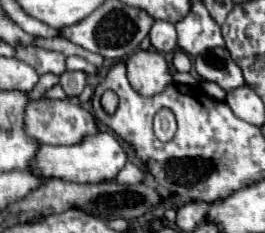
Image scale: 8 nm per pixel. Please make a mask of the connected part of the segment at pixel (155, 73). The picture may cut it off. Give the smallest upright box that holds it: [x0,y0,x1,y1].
[128,51,174,95]

